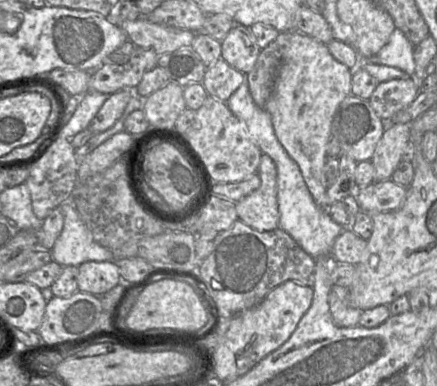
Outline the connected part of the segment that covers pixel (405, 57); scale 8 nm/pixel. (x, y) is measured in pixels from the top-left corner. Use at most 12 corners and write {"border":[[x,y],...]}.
{"border":[[396,28],[366,62],[395,67],[412,76],[414,48]]}

